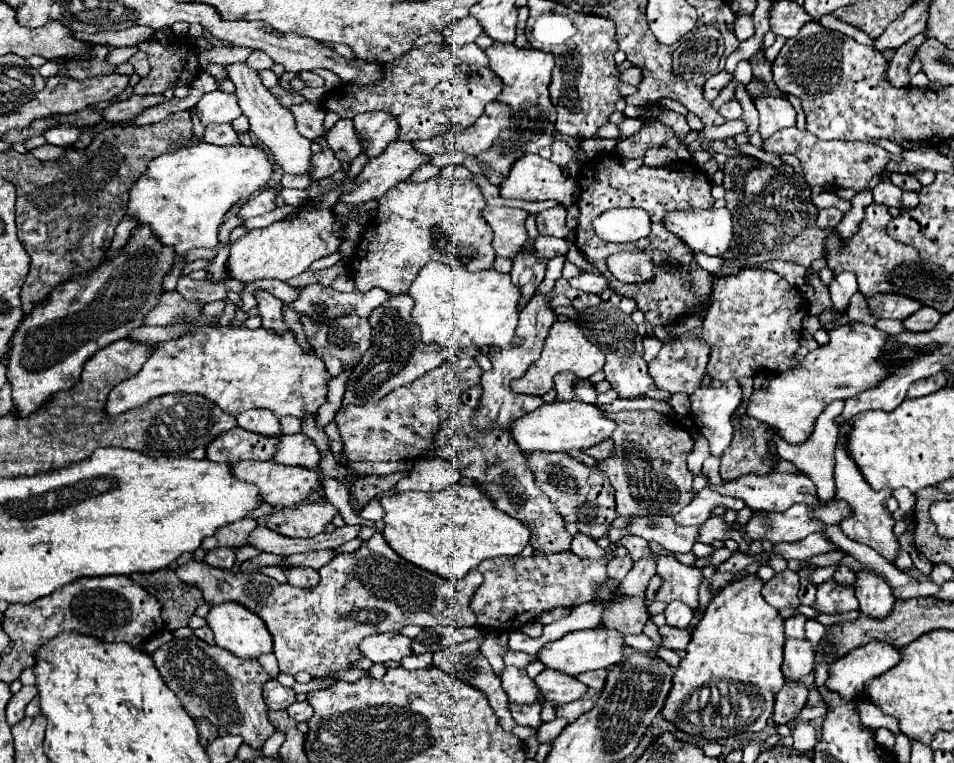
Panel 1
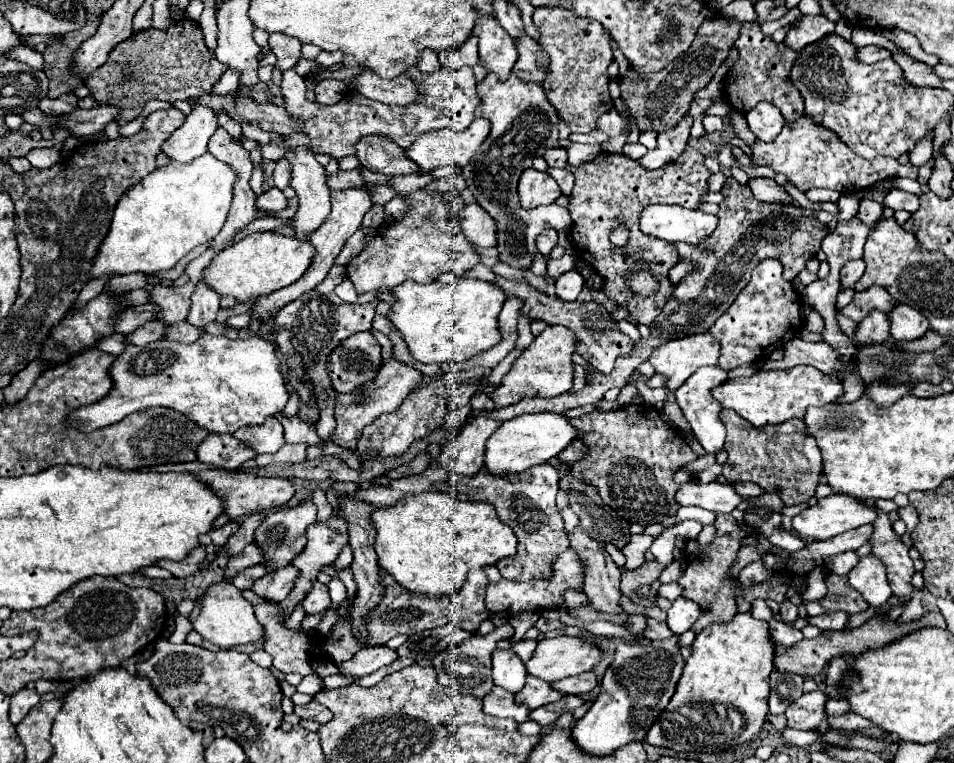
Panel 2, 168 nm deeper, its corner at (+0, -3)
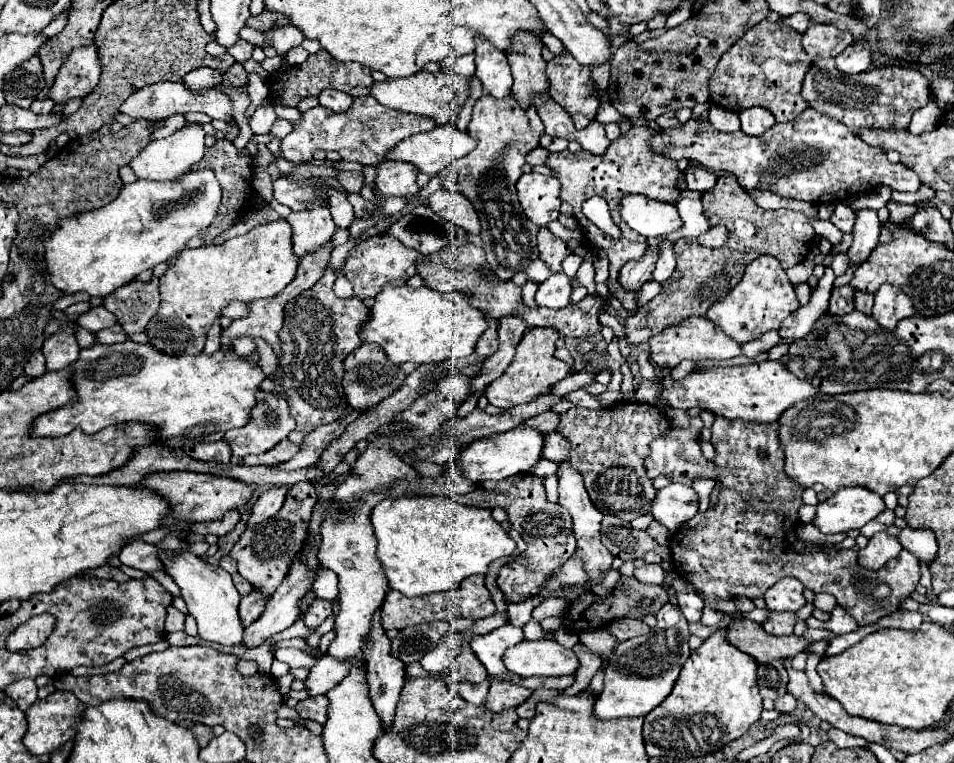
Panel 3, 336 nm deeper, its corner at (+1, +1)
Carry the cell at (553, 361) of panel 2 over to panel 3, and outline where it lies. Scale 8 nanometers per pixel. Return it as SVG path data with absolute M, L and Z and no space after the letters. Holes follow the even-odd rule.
M531 328L531 330L527 330L523 340L517 346L517 354L515 354L513 362L507 366L507 370L503 372L501 378L493 380L487 386L485 396L487 396L489 404L499 406L499 408L509 408L515 404L531 402L535 396L547 392L547 388L551 388L555 382L563 380L571 368L565 362L555 358L557 338L559 338L559 332L555 328Z

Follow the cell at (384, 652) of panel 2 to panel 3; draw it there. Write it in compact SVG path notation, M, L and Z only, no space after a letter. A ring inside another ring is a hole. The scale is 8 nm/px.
M329 654L319 658L319 662L311 668L311 674L305 682L309 696L325 694L333 686L337 686L347 676L347 672L351 672L353 666L359 668L359 664L361 664L359 660L337 660Z

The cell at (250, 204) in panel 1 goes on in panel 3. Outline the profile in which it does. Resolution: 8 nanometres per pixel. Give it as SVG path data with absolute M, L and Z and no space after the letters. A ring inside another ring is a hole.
M283 176L273 182L273 196L277 202L289 206L295 212L309 208L311 204L327 204L327 200L319 198L313 188L301 188Z

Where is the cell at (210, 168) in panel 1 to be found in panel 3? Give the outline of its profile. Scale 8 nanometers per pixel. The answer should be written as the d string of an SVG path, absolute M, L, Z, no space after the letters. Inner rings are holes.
M211 168L187 170L179 178L161 180L161 182L137 180L133 184L125 184L119 196L111 204L59 224L51 240L47 240L45 244L49 284L55 284L55 288L63 290L65 294L87 292L91 296L107 296L119 286L135 280L135 276L141 274L143 270L151 270L159 262L165 262L167 258L183 250L191 238L199 236L205 228L213 224L219 206L221 206L221 186Z

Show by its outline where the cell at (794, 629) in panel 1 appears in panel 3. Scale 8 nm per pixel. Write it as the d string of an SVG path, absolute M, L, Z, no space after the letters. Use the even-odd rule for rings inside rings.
M781 578L765 592L763 598L767 602L767 608L775 612L797 612L807 604L803 598L803 584L797 578Z

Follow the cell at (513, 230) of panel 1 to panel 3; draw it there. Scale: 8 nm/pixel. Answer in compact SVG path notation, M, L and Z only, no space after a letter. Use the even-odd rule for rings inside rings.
M441 188L429 196L429 206L445 220L453 222L455 226L461 226L467 234L481 232L481 224L479 224L479 216L475 212L475 206L459 192L451 192L447 188Z

